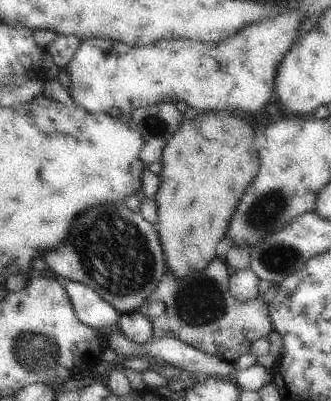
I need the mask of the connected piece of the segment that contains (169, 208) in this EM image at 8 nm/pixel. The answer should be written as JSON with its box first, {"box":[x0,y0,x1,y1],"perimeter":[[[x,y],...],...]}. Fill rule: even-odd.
{"box":[157,111,259,277],"perimeter":[[[205,111],[189,121],[185,120],[181,129],[175,133],[175,137],[163,147],[163,181],[157,193],[159,227],[161,227],[159,235],[163,251],[167,255],[167,265],[177,277],[205,271],[217,257],[217,245],[227,235],[239,199],[243,197],[253,177],[257,177],[259,157],[257,149],[253,147],[253,141],[255,131],[249,125],[249,121],[233,117],[229,112]]]}

